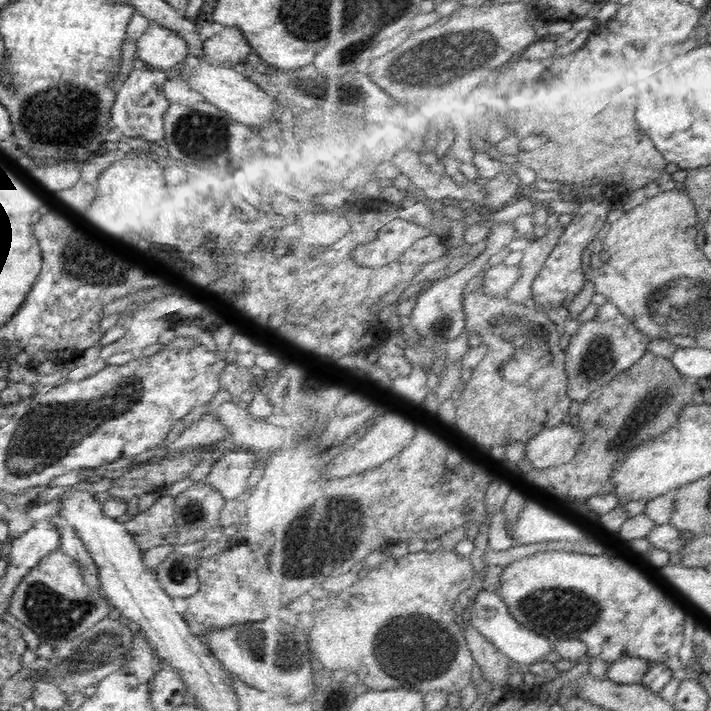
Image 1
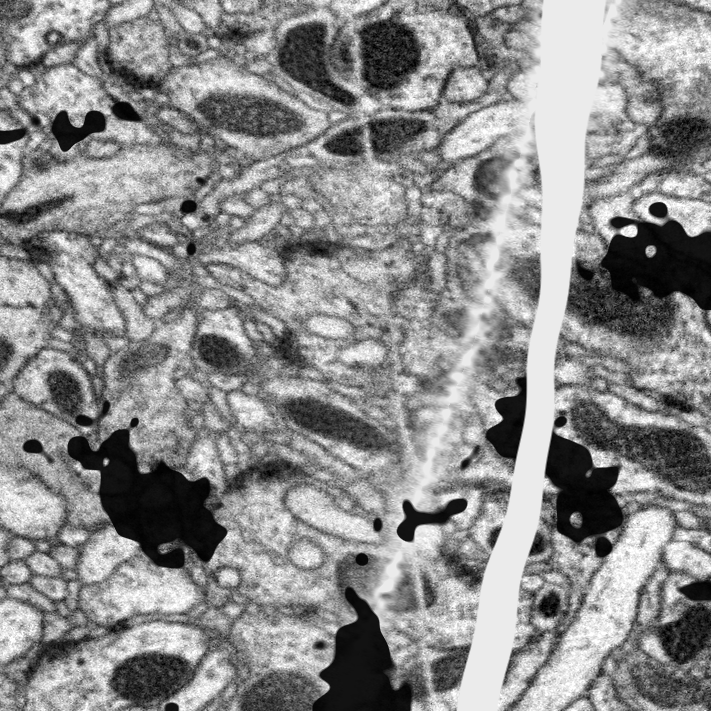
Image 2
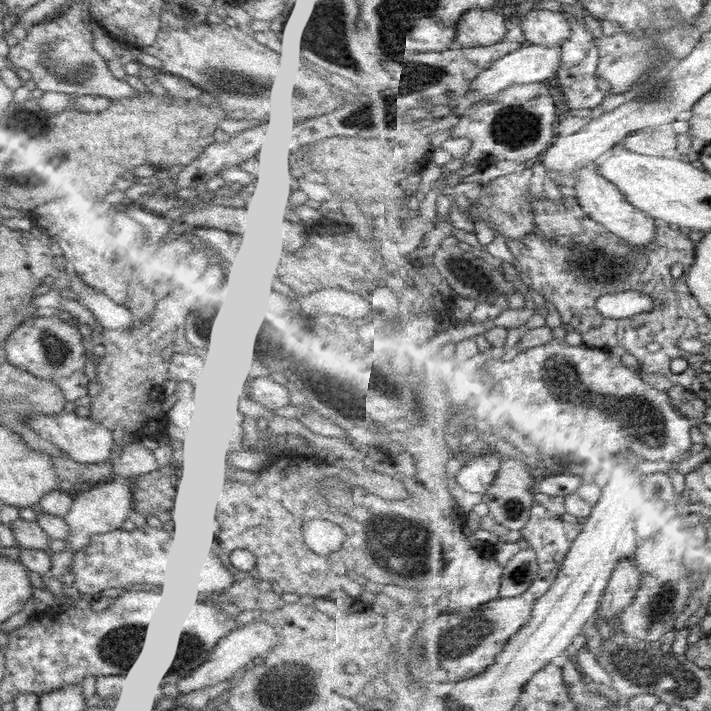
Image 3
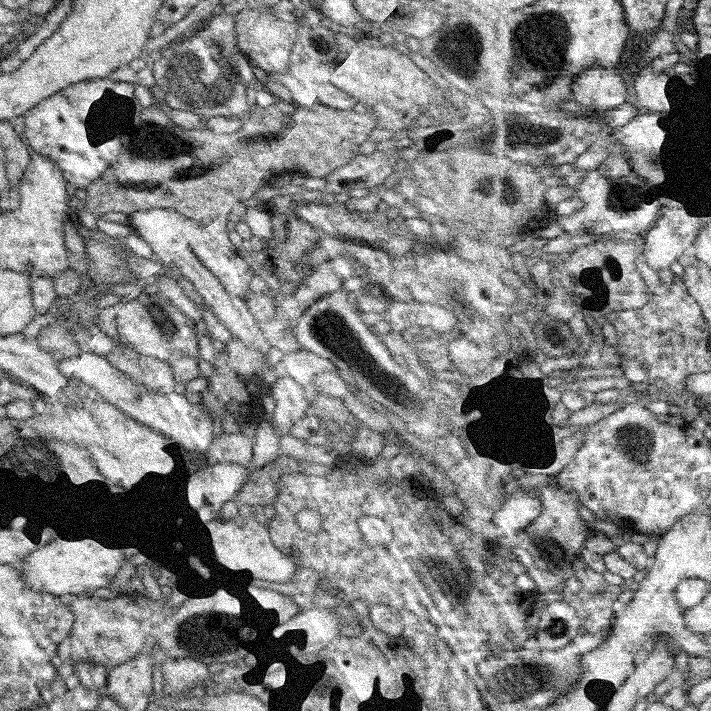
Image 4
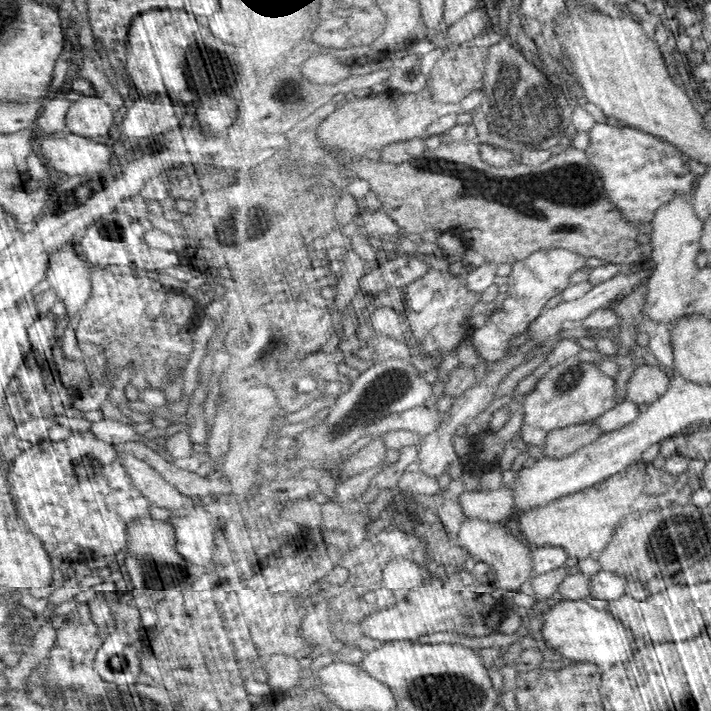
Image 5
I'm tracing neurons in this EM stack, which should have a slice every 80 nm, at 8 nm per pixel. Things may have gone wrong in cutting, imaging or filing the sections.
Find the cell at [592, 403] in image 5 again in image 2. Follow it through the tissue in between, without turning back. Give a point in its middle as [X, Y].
[53, 380]

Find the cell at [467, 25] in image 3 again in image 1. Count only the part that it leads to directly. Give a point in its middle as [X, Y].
[227, 48]

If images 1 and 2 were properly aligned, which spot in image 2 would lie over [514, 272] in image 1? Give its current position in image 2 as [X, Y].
[138, 306]

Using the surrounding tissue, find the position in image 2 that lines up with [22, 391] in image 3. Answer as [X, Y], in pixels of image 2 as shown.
[38, 424]

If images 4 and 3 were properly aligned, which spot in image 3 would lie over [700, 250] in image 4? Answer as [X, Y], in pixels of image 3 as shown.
[598, 172]

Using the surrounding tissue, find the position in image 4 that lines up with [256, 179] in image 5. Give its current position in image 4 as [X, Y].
[487, 136]

